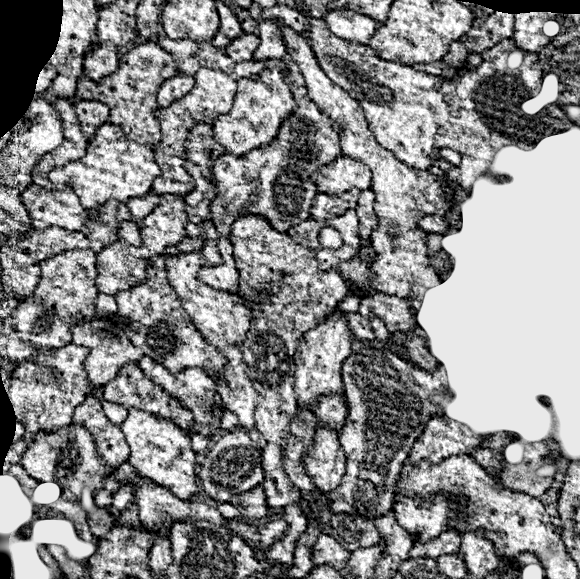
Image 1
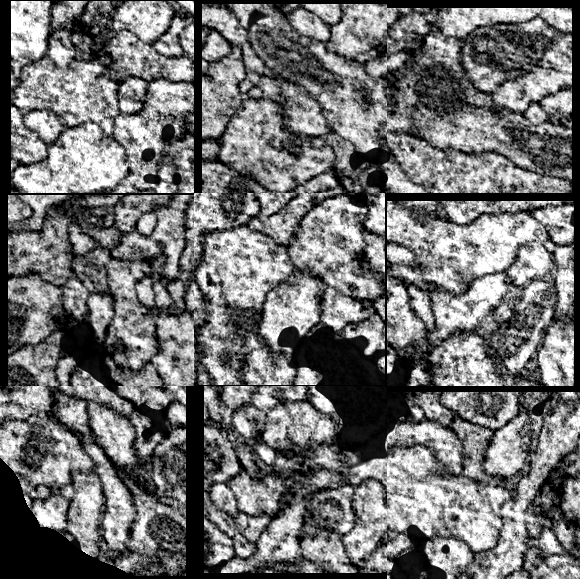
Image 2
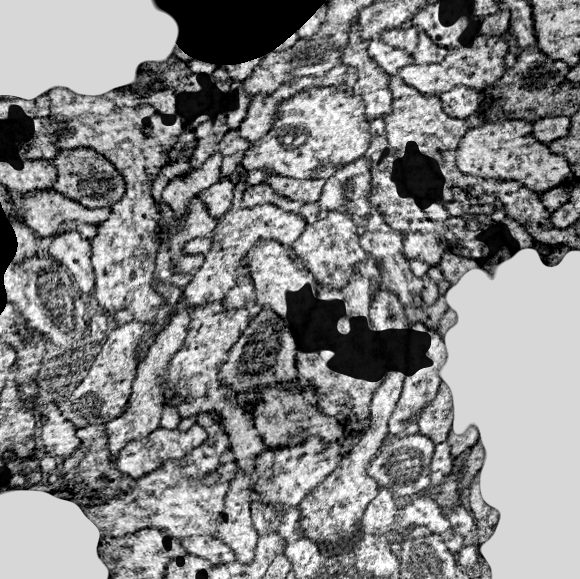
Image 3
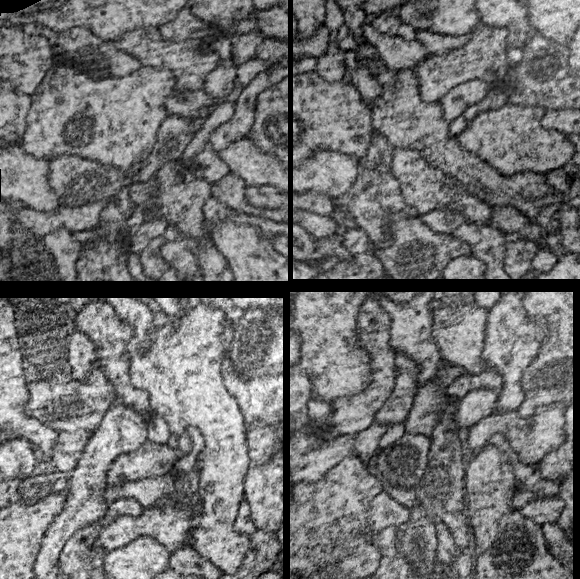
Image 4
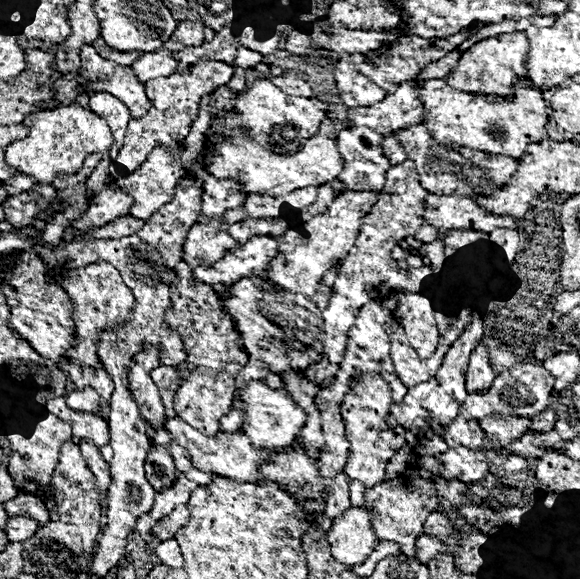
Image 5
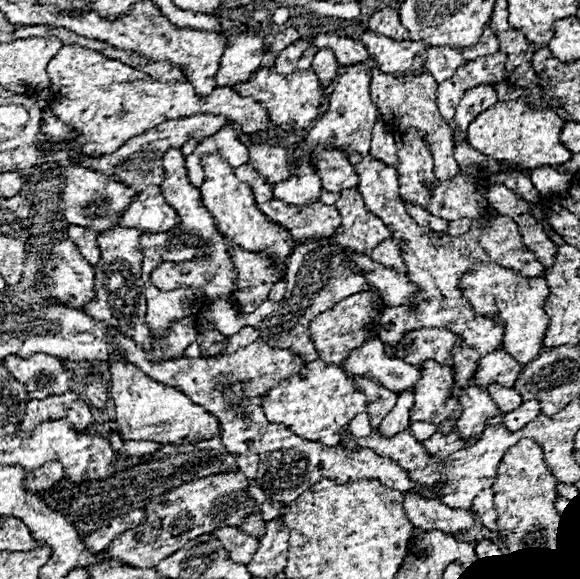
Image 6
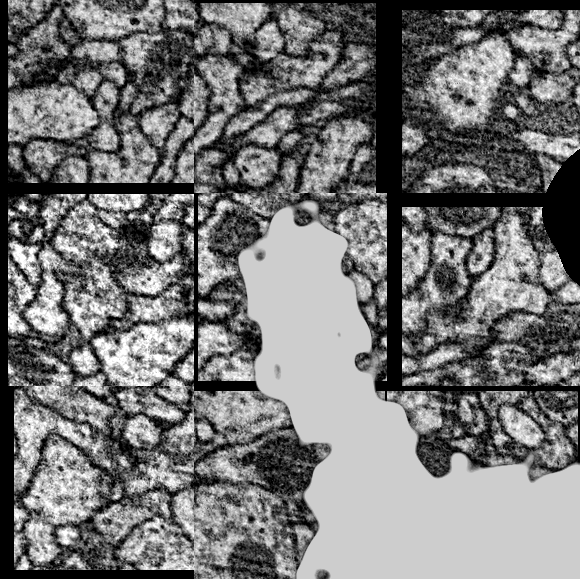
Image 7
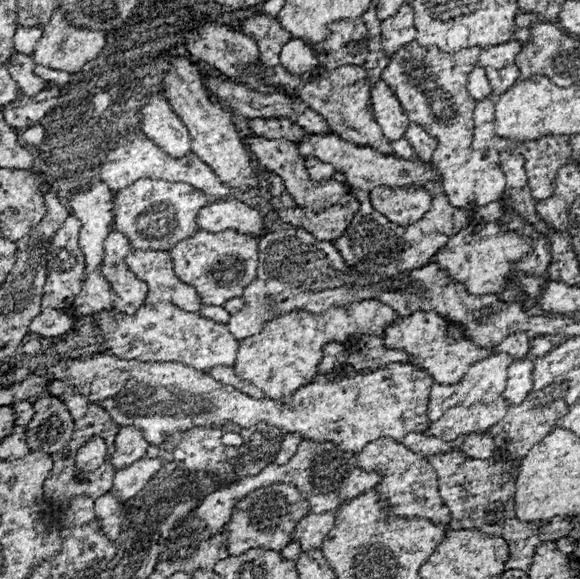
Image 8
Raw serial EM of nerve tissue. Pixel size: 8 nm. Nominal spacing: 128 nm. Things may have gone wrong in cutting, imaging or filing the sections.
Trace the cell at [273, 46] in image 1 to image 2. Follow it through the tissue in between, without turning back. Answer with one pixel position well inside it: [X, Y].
[216, 47]

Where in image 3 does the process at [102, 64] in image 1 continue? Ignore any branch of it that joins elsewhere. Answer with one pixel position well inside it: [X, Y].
[521, 26]

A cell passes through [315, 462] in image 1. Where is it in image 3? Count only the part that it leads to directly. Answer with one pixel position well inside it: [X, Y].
[288, 416]

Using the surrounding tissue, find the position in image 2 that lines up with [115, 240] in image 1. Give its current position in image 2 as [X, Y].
[78, 245]

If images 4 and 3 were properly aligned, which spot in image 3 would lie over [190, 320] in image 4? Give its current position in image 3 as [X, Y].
[210, 310]

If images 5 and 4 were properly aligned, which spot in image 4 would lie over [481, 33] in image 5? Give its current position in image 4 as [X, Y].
[91, 33]

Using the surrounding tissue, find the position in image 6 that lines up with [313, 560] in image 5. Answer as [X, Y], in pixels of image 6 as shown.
[279, 541]

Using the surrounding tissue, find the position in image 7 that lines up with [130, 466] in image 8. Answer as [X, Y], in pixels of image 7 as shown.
[478, 439]

